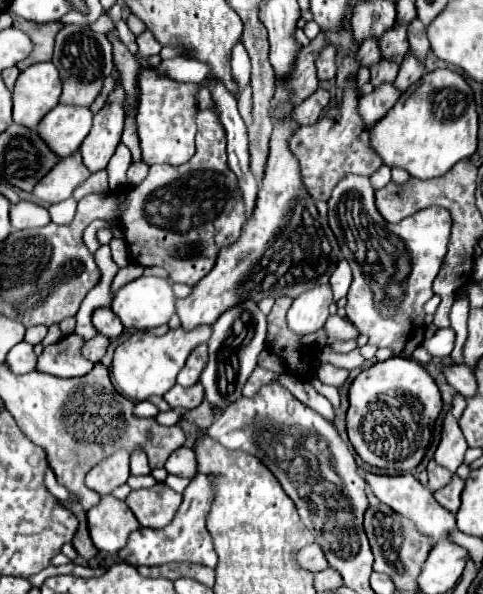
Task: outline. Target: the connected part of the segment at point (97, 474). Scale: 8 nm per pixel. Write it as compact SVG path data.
M120 448L110 458L104 458L88 472L86 486L104 496L110 494L114 488L122 486L128 480L128 476L130 476L130 452Z

